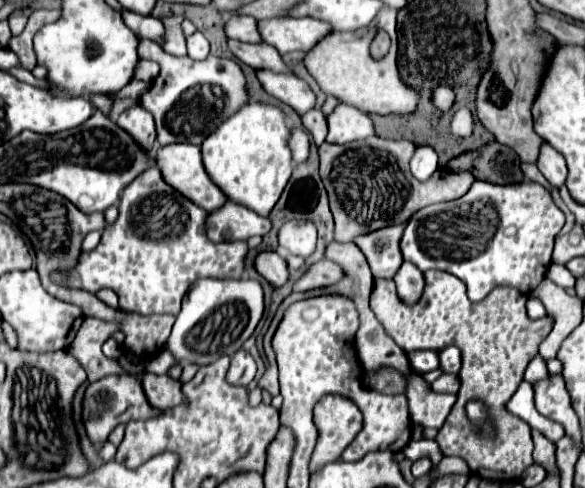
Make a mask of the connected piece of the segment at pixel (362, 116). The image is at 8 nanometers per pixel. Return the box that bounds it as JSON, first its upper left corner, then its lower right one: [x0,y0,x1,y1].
[326,104,374,144]

